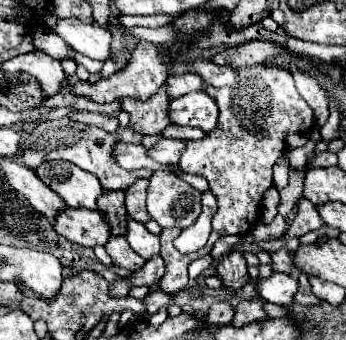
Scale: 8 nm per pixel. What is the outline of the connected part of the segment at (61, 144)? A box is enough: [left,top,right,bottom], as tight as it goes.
[22,117,152,191]

